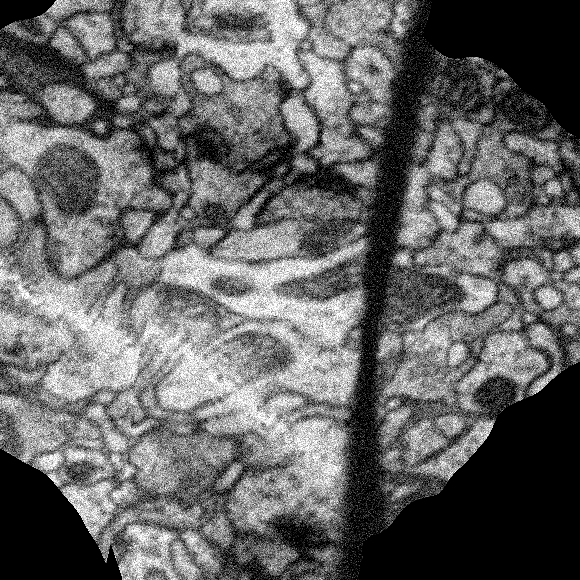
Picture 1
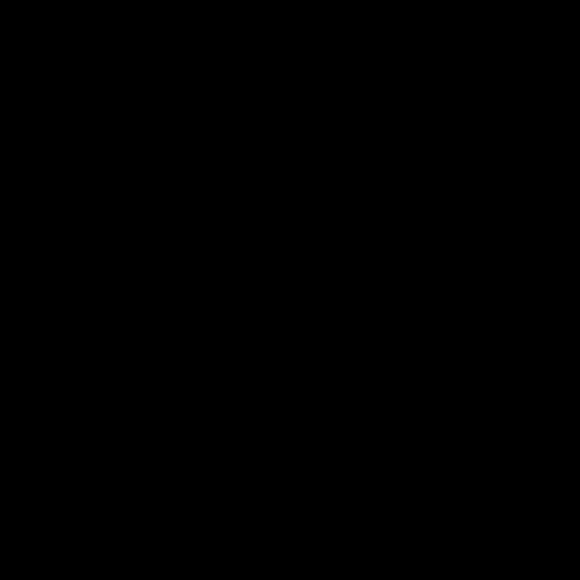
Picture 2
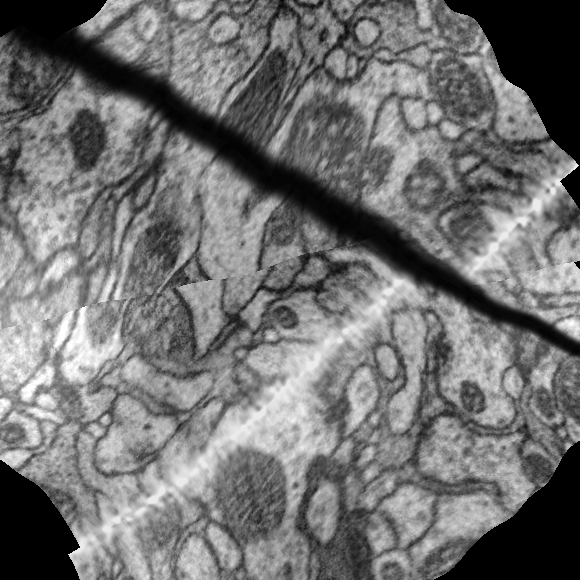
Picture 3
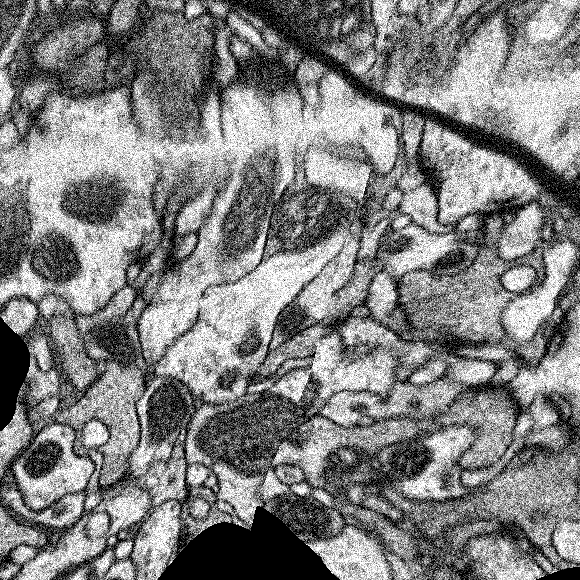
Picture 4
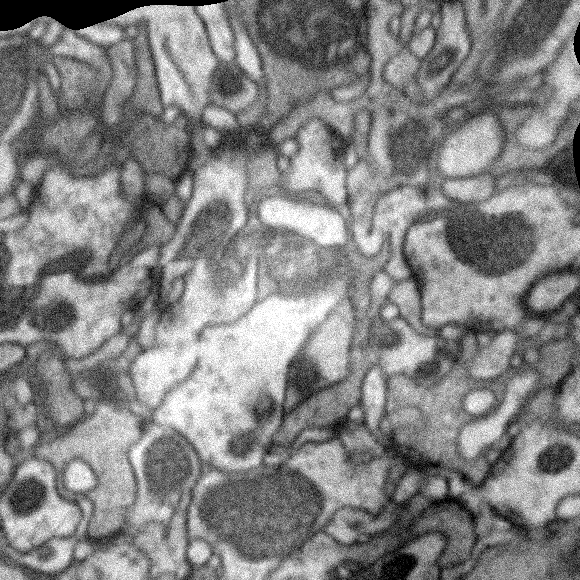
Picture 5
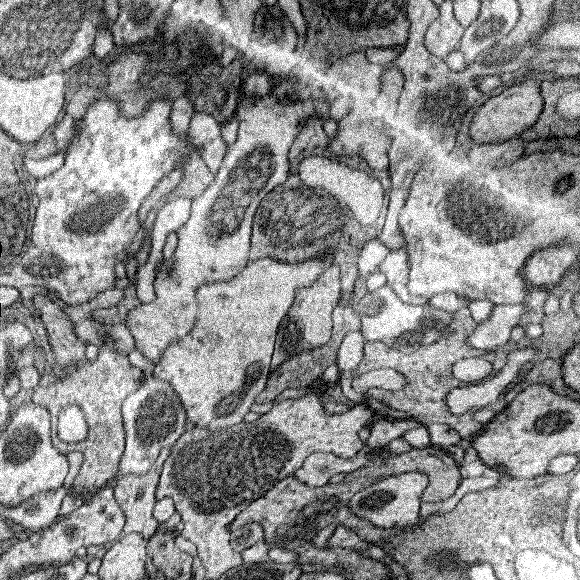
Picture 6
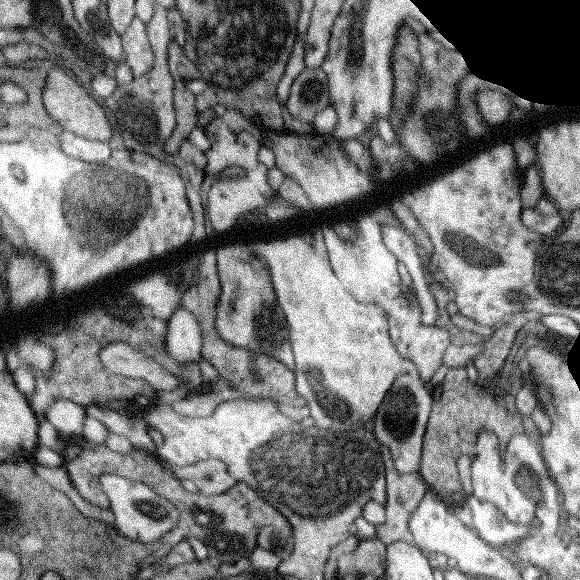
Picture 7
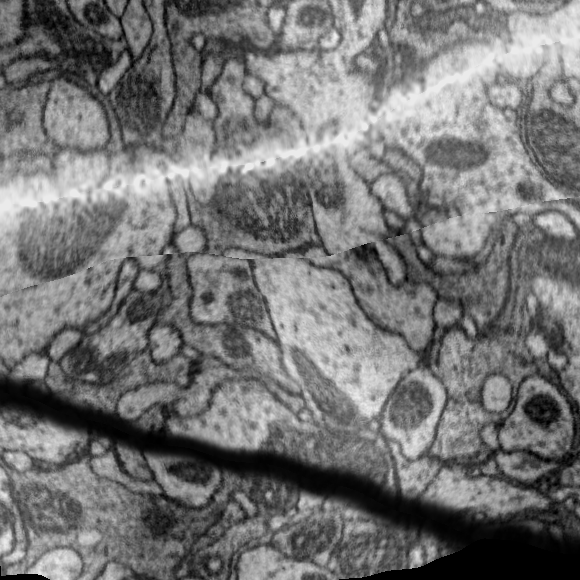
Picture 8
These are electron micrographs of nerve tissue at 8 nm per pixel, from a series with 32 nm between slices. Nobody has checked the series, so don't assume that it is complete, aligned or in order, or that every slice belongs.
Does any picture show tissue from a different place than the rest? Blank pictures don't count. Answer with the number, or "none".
none

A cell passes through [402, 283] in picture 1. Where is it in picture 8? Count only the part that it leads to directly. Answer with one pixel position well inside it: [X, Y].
[408, 414]

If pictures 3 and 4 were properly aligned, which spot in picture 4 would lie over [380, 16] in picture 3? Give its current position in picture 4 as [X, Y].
[197, 527]

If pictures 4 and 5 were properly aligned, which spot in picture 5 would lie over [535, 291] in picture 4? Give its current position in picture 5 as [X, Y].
[488, 415]

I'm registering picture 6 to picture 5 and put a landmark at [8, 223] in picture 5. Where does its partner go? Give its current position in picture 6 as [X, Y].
[40, 165]

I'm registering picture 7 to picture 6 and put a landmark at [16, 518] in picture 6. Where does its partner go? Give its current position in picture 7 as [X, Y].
[511, 535]

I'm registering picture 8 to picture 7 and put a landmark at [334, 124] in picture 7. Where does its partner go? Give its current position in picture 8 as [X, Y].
[340, 44]

